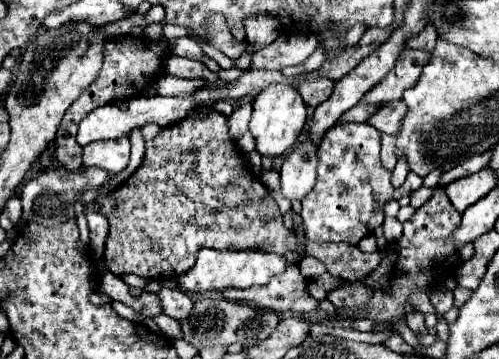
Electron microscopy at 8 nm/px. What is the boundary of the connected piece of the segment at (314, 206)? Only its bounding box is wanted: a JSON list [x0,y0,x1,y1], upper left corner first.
[302,123,394,245]

